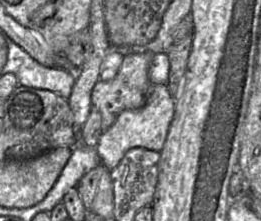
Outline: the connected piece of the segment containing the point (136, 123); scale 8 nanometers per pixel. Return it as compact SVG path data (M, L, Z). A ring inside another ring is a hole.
M151 84L146 103L142 108L122 111L115 122L104 130L95 147L102 165L112 171L133 148L145 148L160 153L174 117L175 106L175 97L170 95L165 84Z

